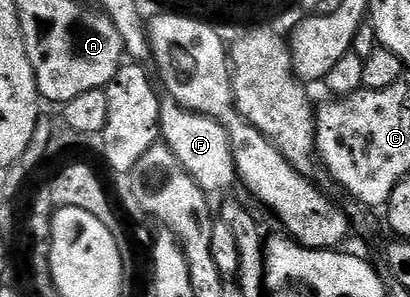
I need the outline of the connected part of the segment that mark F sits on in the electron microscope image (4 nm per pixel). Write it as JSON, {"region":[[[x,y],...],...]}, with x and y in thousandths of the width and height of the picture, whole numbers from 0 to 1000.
{"region":[[[417,333],[393,337],[390,455],[398,485],[407,488],[415,508],[424,508],[434,549],[444,549],[444,562],[498,633],[500,650],[524,657],[534,636],[556,636],[566,620],[578,620],[576,552],[566,532],[566,488],[556,475],[556,444],[520,394],[505,394],[490,380],[466,380],[461,367],[449,367]]]}

